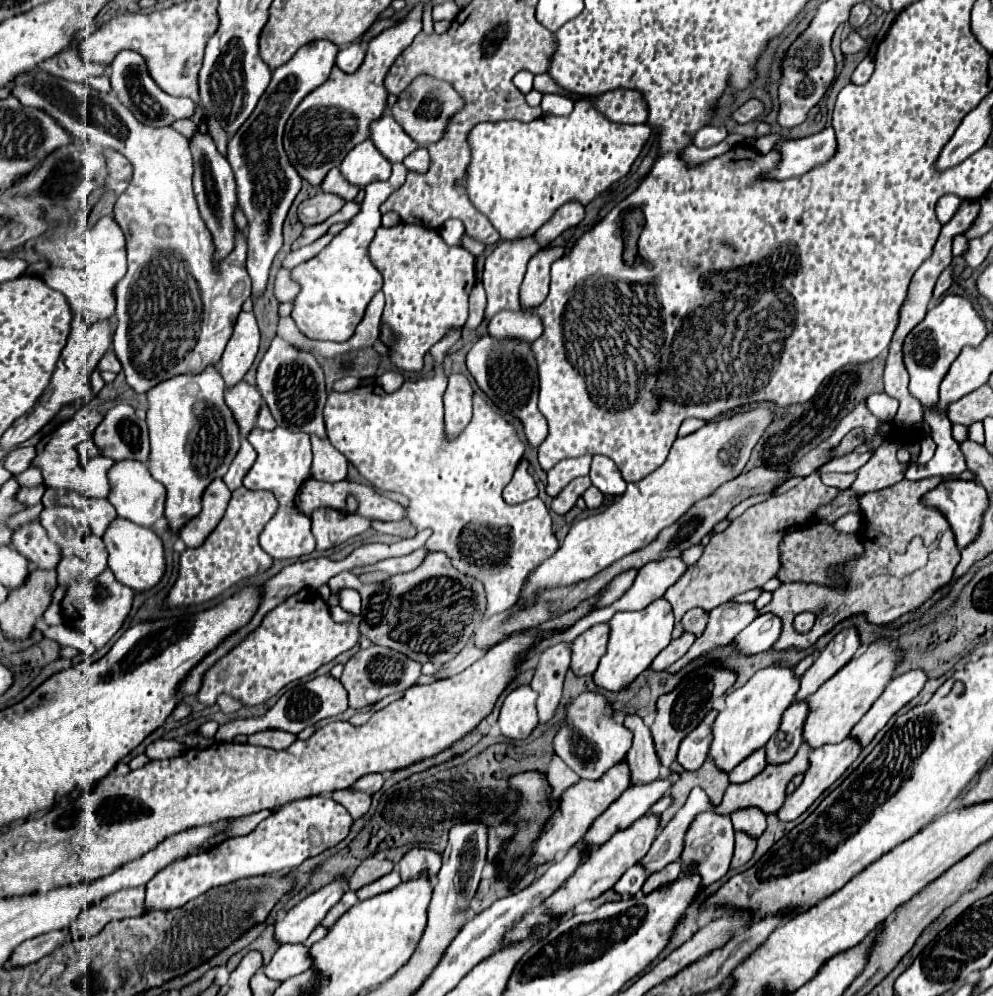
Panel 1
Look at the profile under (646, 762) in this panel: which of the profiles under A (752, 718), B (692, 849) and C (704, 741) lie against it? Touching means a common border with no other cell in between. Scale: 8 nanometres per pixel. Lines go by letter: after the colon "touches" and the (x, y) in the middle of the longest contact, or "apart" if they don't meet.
A: apart
B: apart
C: apart

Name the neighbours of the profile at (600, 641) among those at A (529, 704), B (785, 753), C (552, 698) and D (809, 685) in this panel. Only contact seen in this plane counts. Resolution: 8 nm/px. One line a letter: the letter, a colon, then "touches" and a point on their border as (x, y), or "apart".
A: apart
B: apart
C: touches (571, 656)
D: apart

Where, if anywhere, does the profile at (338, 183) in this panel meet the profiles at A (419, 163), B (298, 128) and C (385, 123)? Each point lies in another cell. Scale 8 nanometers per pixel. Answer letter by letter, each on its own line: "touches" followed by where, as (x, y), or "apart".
A: apart
B: touches (327, 174)
C: apart

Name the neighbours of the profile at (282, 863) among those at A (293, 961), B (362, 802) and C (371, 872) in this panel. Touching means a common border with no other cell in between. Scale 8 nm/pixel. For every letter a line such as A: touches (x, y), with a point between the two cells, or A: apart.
A: apart
B: touches (343, 806)
C: apart

